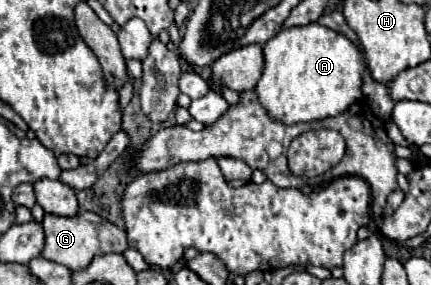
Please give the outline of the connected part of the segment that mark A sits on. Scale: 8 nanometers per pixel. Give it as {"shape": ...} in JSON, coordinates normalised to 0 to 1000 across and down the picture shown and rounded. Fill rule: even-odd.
{"shape":[[[731,77],[657,98],[610,161],[610,196],[615,239],[592,323],[633,428],[680,442],[749,421],[796,400],[796,386],[838,351],[838,246],[847,239],[847,211],[814,140],[768,98]]]}

